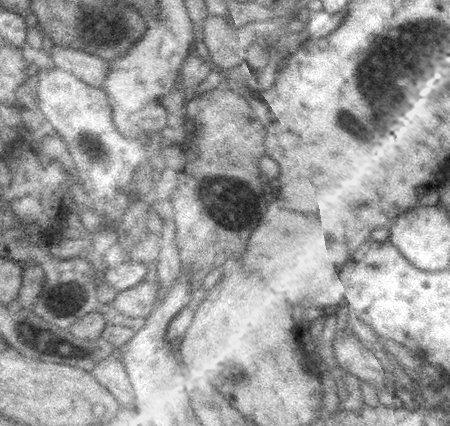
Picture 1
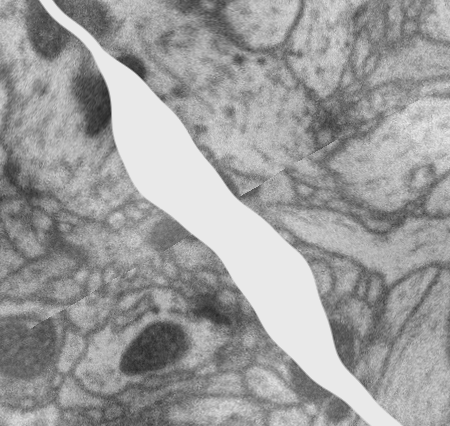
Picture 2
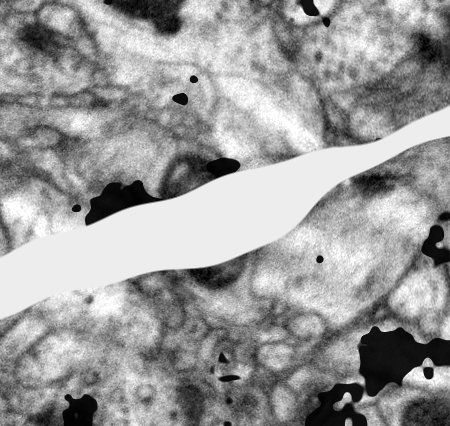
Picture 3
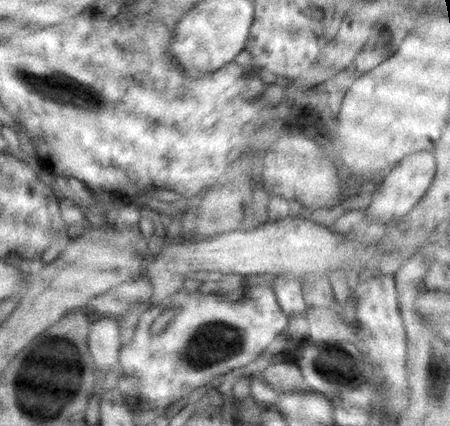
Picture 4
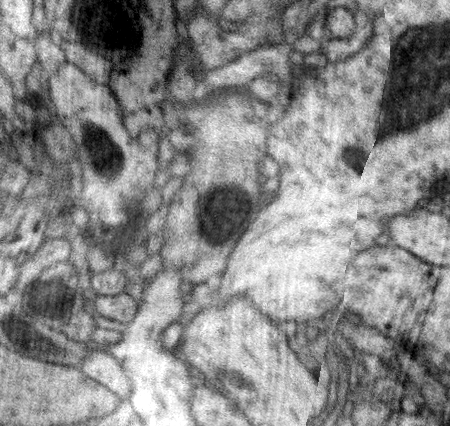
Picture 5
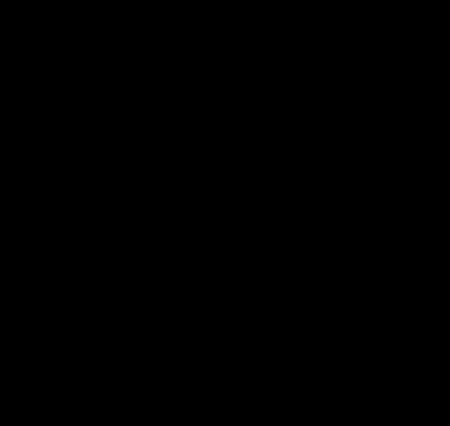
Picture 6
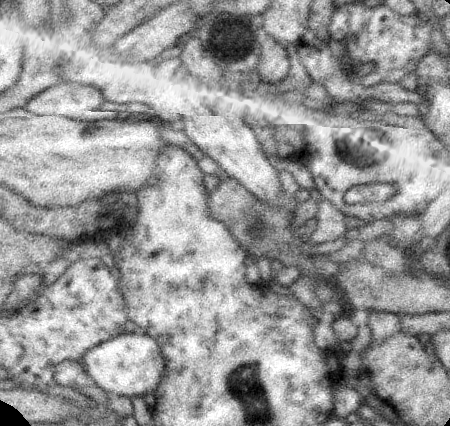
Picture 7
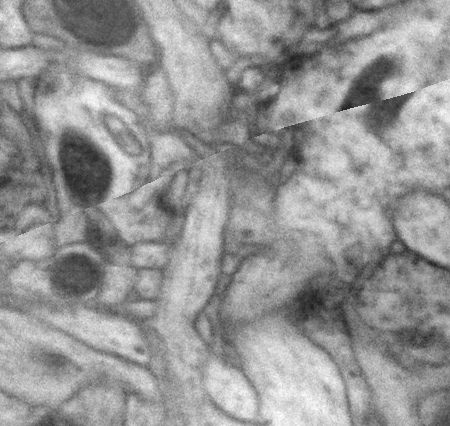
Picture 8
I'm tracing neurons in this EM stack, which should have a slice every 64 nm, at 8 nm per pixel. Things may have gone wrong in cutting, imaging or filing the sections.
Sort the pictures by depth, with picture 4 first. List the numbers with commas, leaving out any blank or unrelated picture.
4, 8, 7, 2, 5, 1, 3

